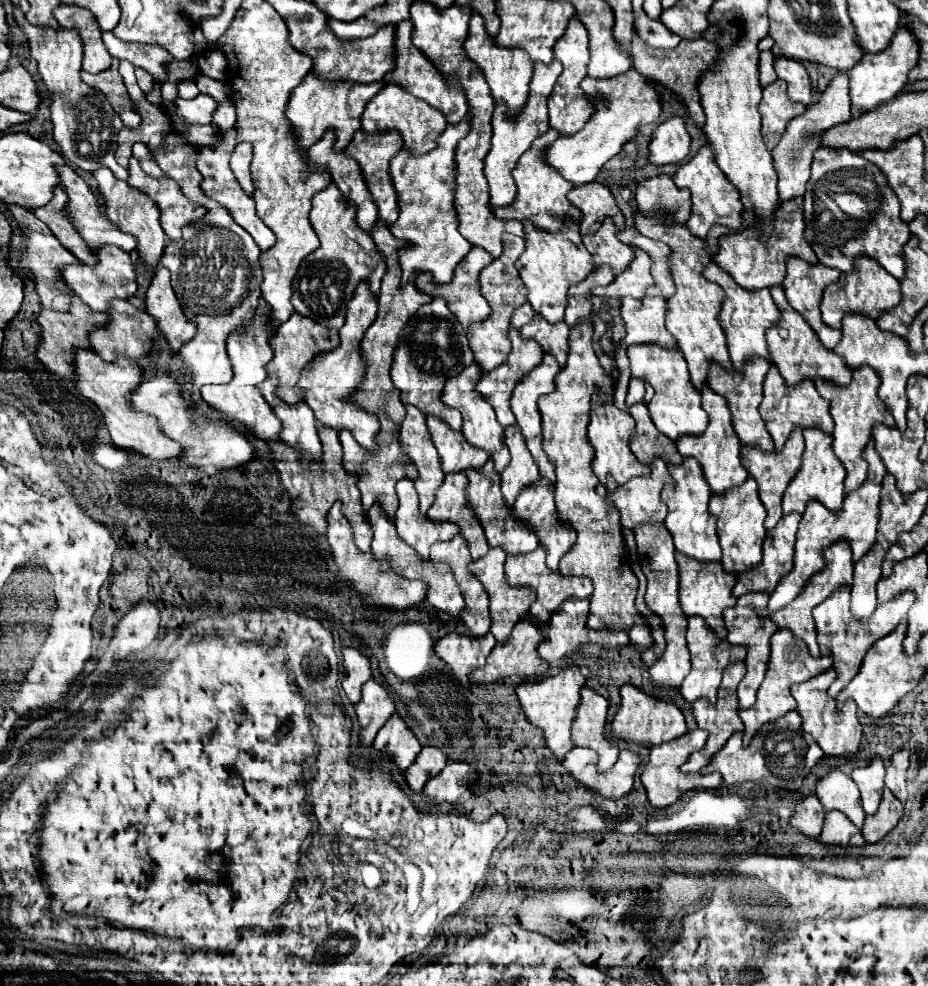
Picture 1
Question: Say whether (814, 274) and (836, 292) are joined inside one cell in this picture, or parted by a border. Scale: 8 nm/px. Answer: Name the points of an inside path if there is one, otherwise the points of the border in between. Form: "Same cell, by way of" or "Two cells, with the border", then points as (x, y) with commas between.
Two cells, with the border (841, 272), (841, 276), (835, 283), (825, 287), (820, 304), (823, 321), (829, 327), (841, 328)

